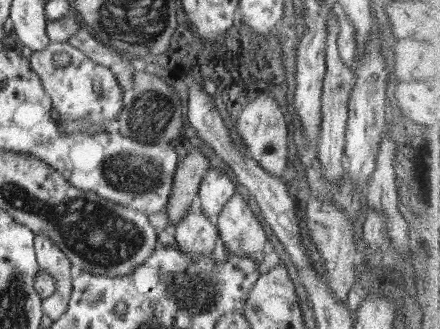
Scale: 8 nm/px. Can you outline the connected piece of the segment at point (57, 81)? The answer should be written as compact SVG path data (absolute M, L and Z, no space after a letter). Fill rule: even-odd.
M50 41L47 48L33 51L28 60L33 72L39 75L44 91L51 99L52 107L59 112L60 120L85 119L91 126L100 127L115 118L123 109L123 90L109 67L93 62L84 52L68 42ZM57 52L67 52L71 56L70 64L65 68L55 66L53 55Z

